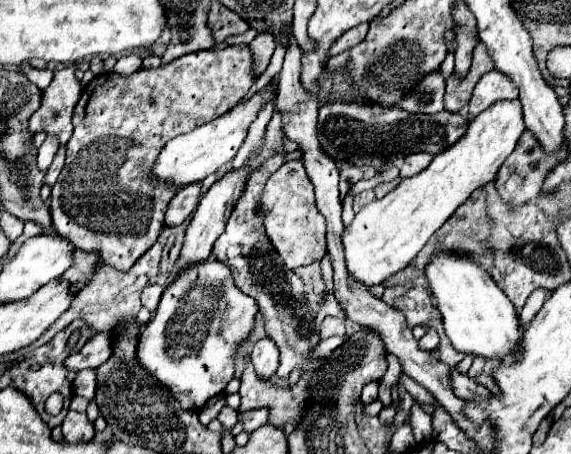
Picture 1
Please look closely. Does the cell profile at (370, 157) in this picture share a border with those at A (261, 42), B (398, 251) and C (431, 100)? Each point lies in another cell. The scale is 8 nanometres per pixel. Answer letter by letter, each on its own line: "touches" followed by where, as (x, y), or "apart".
A: apart
B: touches (457, 141)
C: touches (418, 113)

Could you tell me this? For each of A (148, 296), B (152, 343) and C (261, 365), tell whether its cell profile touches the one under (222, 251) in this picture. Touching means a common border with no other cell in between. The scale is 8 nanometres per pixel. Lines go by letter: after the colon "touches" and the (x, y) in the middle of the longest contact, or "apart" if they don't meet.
A: apart
B: touches (235, 283)
C: touches (278, 351)

